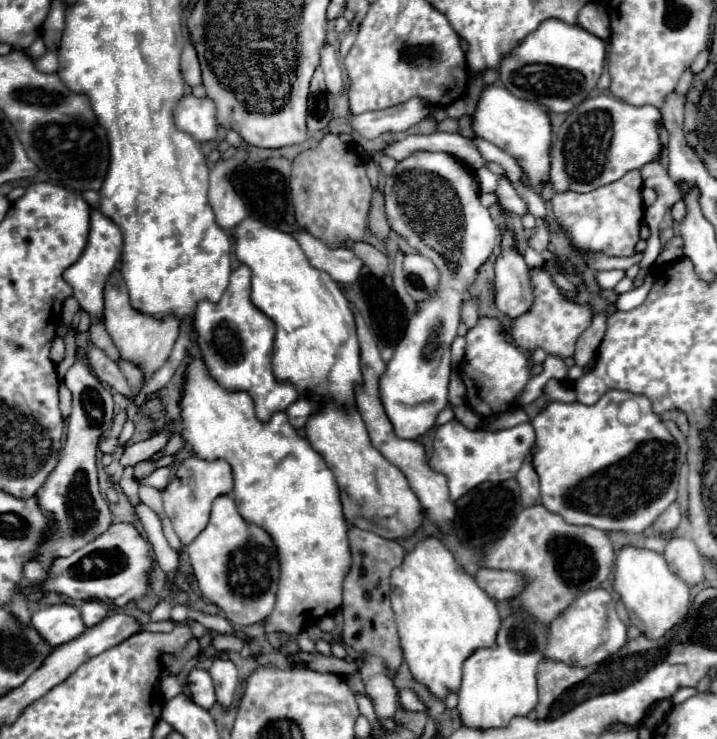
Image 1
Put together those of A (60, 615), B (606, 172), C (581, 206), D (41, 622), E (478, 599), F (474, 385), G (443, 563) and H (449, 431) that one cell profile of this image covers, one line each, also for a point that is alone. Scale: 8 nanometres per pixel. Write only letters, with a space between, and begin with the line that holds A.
A D
B
C
E G
F
H

